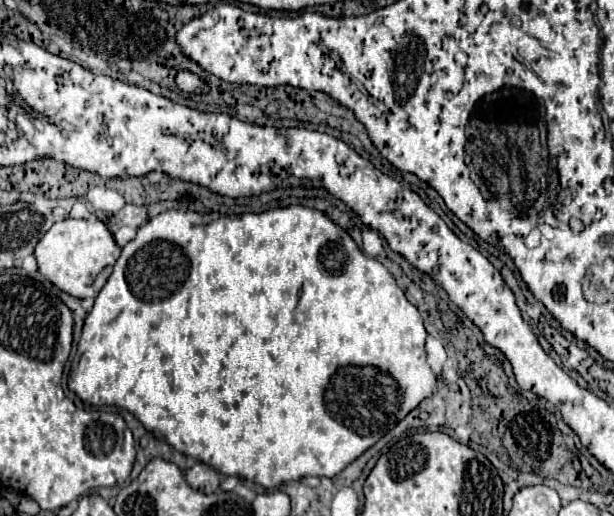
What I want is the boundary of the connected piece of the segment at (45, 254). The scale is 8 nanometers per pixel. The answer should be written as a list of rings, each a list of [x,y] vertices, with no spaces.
[[[63,219],[55,223],[35,247],[39,273],[61,291],[79,299],[97,295],[101,283],[107,279],[107,271],[115,265],[119,255],[121,247],[99,219]]]

